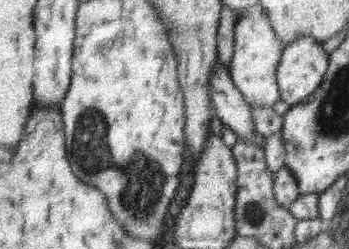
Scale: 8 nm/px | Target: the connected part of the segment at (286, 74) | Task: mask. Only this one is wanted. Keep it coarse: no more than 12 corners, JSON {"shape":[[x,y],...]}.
{"shape":[[300,35],[276,69],[280,99],[310,96],[329,65],[323,42]]}

